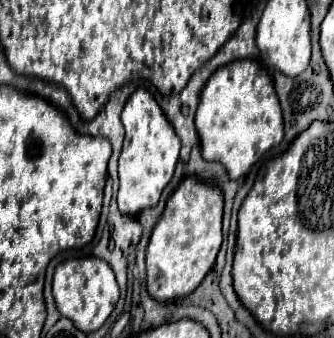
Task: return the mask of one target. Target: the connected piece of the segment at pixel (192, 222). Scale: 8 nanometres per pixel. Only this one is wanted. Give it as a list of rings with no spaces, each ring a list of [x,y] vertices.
[[[186,177],[168,199],[146,251],[148,293],[156,301],[186,297],[202,283],[206,273],[212,271],[212,247],[204,245],[204,239],[198,235],[198,231],[222,231],[222,207],[222,189],[198,177]]]

